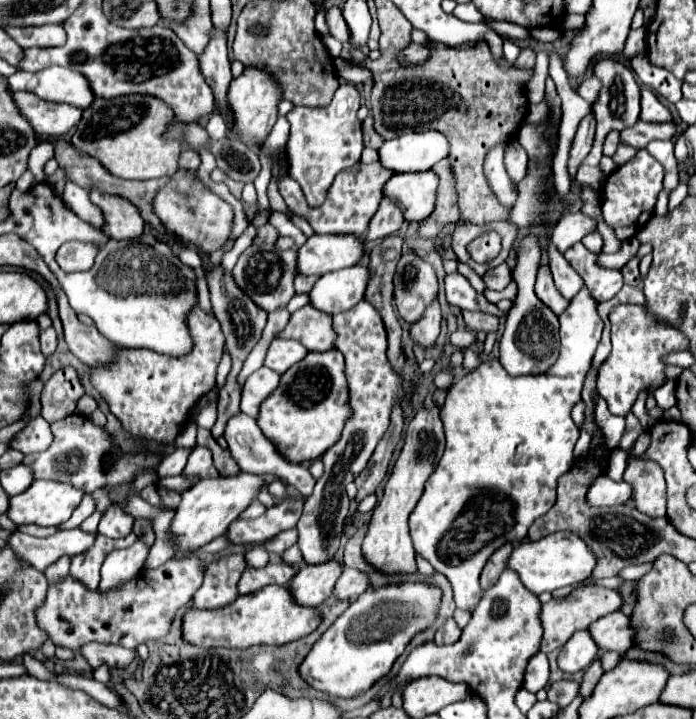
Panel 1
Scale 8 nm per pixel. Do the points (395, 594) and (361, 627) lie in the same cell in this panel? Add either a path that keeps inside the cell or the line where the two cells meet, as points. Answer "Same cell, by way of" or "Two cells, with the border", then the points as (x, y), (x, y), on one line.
Same cell, by way of (381, 609)

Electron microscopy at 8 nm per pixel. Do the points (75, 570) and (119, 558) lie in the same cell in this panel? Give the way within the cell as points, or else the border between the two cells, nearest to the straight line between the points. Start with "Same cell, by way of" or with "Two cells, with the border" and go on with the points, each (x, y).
Two cells, with the border (97, 590), (101, 581), (101, 568), (106, 557), (114, 549), (131, 547), (138, 540)

